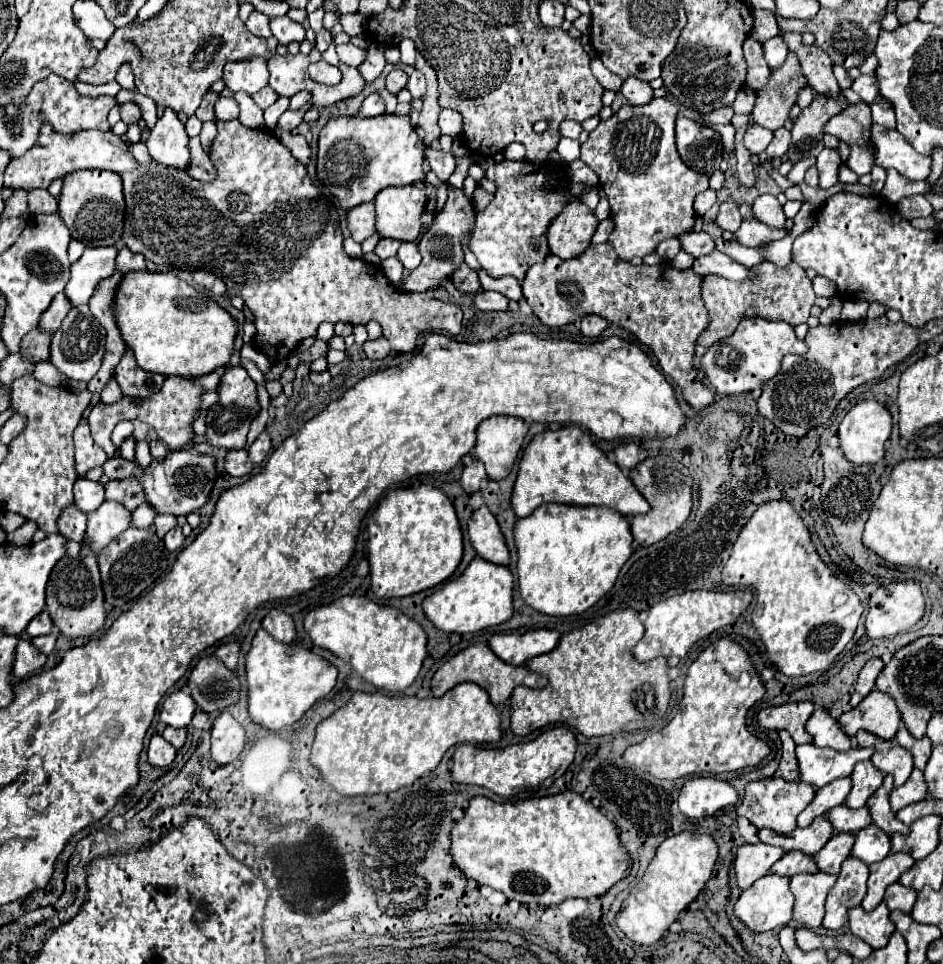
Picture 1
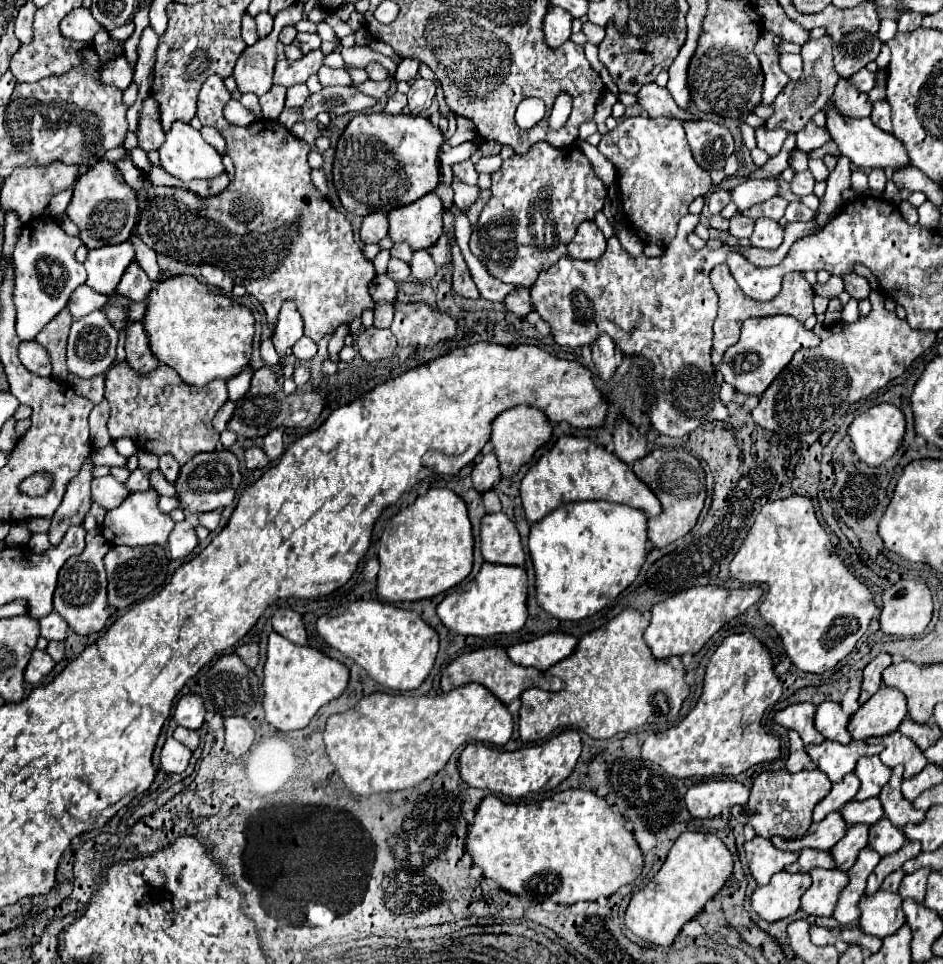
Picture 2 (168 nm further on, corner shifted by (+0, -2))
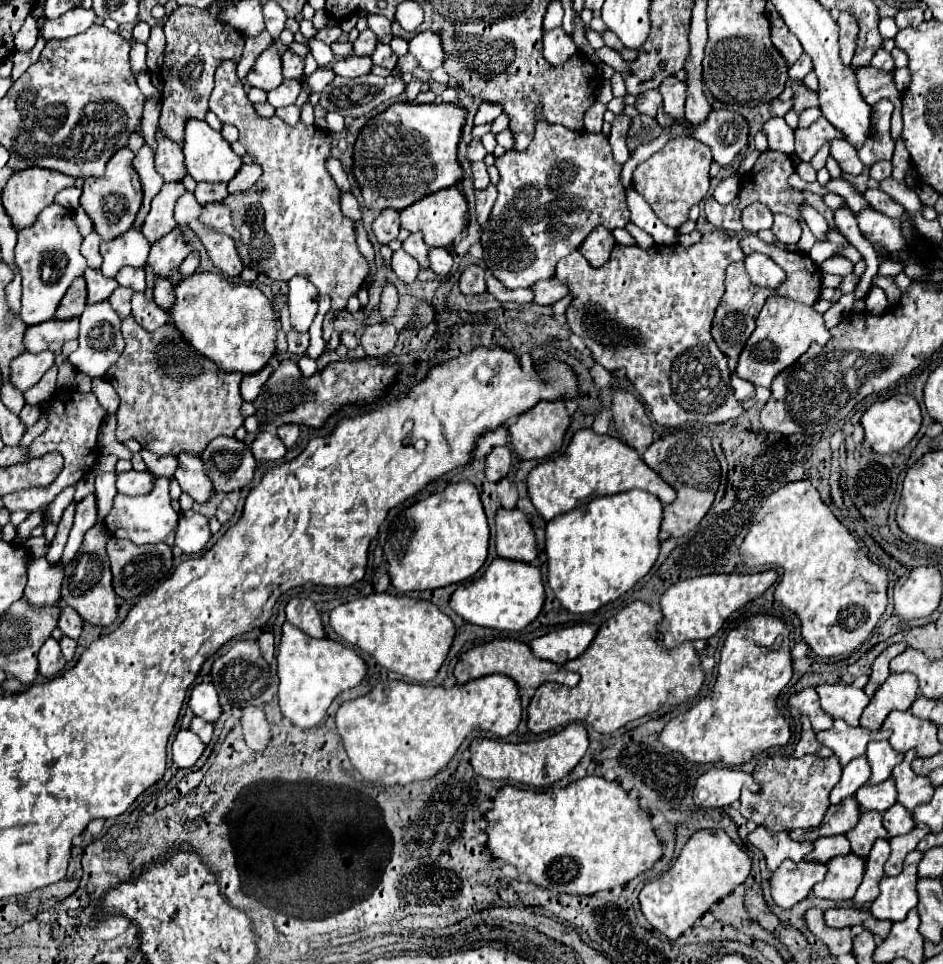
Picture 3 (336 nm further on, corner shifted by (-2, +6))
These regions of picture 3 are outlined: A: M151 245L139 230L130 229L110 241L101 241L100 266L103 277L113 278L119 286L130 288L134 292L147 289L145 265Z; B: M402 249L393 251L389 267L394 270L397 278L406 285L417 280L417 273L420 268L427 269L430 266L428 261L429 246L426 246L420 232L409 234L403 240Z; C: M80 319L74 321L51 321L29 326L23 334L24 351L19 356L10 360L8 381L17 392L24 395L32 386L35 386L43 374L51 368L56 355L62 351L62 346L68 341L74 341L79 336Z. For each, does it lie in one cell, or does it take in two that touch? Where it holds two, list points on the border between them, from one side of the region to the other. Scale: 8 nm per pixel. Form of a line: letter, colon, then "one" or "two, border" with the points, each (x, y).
A: two, border (143, 267), (125, 265), (114, 278)
B: two, border (401, 249), (409, 254), (420, 267)
C: two, border (24, 351), (26, 350), (31, 353), (52, 352), (55, 355)

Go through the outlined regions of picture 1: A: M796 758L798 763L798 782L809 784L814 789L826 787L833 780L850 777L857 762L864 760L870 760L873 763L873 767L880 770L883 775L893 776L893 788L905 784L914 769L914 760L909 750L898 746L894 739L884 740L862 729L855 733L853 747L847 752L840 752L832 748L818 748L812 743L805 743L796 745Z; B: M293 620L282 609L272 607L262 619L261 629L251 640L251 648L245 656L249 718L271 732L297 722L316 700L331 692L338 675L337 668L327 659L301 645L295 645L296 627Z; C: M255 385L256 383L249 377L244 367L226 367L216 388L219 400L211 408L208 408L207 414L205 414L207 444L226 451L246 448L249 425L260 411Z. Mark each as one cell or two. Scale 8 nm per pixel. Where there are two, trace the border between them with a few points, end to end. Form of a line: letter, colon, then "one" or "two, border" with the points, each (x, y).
A: two, border (853, 746), (870, 746), (873, 749), (870, 759)
B: two, border (261, 629), (264, 629), (279, 641), (293, 643)
C: one

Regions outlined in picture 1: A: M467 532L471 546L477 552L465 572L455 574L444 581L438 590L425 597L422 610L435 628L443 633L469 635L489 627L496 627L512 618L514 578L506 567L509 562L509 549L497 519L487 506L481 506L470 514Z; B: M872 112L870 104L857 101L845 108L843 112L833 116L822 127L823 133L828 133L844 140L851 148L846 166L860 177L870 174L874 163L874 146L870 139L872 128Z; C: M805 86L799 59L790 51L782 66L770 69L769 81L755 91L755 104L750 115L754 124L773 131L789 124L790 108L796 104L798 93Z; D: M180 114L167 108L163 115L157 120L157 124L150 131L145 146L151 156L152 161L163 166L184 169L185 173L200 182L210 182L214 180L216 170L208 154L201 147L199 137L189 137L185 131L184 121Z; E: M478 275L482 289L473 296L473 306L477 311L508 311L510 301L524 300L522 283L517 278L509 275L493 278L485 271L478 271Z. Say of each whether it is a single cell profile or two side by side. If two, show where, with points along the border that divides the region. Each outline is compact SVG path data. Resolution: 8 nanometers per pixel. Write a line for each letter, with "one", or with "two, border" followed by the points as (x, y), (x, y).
A: two, border (477, 555), (493, 563), (505, 566)
B: one
C: one
D: two, border (190, 137), (187, 142), (189, 160), (184, 169)
E: two, border (482, 289), (497, 291), (509, 301)

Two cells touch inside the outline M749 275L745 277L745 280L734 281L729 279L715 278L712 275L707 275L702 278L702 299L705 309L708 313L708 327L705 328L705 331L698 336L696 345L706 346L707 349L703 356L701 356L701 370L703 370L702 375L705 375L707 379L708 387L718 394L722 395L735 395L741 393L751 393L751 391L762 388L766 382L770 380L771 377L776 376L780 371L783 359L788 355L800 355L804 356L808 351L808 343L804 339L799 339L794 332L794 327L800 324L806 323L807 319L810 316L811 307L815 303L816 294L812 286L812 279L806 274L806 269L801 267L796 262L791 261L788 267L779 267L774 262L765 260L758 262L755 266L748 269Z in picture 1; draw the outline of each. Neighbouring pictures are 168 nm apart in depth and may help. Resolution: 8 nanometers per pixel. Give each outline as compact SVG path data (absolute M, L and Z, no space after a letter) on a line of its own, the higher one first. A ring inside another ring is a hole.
M765 260L758 262L748 269L749 275L745 280L734 281L715 278L707 275L702 278L702 299L708 313L708 327L698 336L696 345L709 347L718 340L728 338L737 329L739 321L748 317L765 318L765 320L781 321L795 327L806 323L810 316L811 307L815 303L816 294L812 286L812 279L806 274L806 269L791 261L788 267L779 267L774 262Z
M748 317L739 321L731 336L711 344L706 351L700 363L703 370L701 376L705 375L708 387L714 393L735 395L761 389L771 377L778 374L784 358L788 355L804 356L808 343L799 339L794 327L787 322Z

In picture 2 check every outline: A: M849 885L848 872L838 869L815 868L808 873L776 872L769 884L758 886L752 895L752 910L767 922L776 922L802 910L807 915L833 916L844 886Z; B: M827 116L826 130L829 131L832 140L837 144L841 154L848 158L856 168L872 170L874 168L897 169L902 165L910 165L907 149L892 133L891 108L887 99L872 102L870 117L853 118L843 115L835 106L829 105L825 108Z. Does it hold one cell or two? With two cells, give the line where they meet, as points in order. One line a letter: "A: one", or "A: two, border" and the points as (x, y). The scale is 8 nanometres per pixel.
A: two, border (808, 872), (811, 882), (799, 898), (800, 908)
B: two, border (870, 116), (879, 127), (891, 133)

